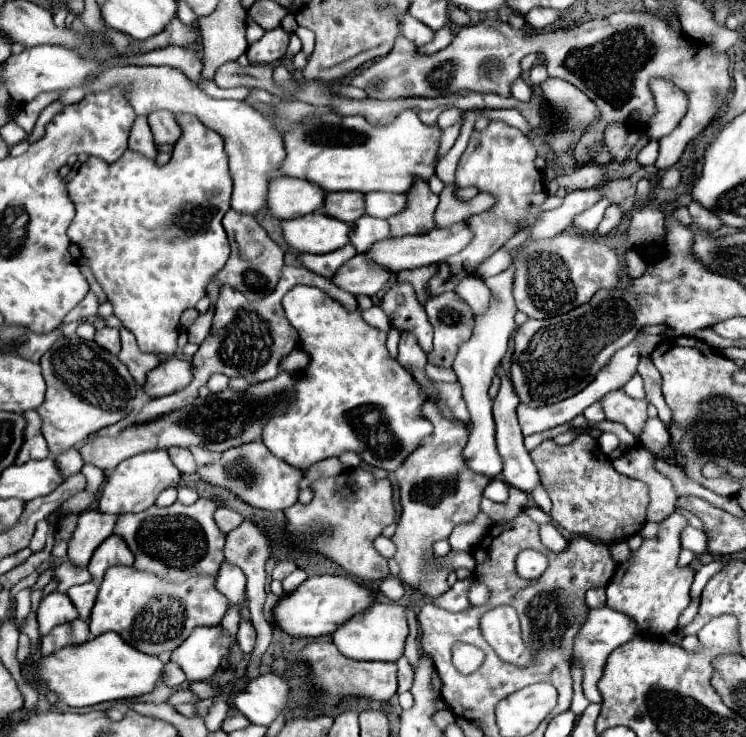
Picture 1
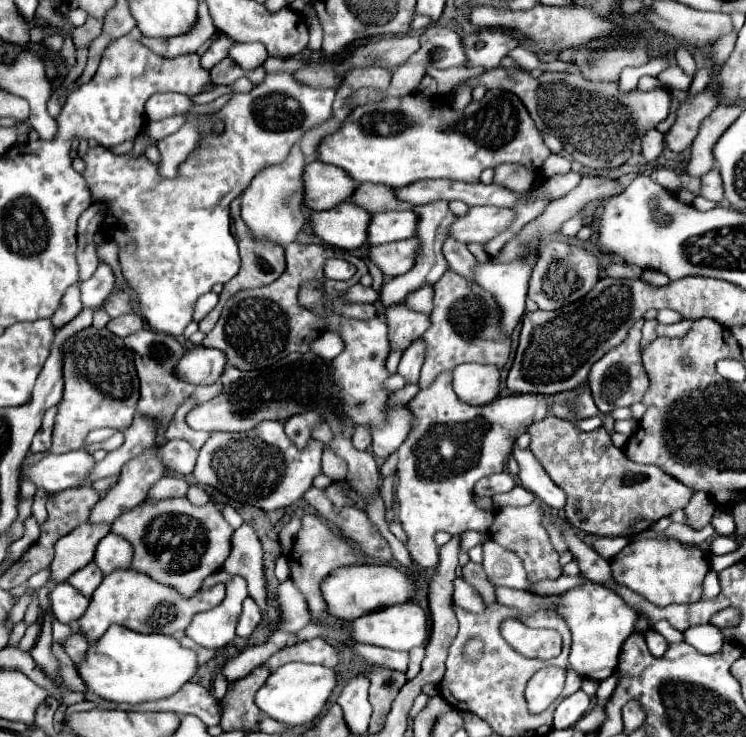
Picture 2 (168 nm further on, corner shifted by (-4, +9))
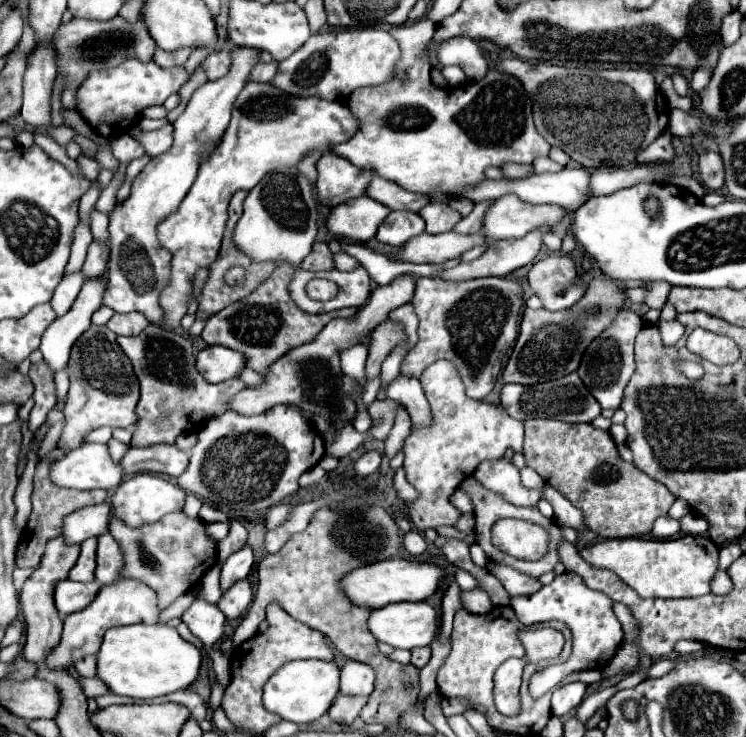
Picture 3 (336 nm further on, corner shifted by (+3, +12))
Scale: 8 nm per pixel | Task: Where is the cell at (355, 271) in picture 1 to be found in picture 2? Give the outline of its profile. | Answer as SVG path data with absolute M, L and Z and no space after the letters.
M412 237L412 239L394 241L388 245L372 247L368 257L380 267L380 271L384 275L396 277L396 275L402 275L414 267L418 249L420 249L420 243L416 237Z

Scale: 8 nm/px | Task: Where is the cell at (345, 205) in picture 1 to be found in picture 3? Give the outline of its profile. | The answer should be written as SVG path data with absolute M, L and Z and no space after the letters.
M375 176L375 180L371 180L371 184L367 186L367 196L371 196L373 200L379 200L383 204L387 204L387 208L391 210L409 210L409 212L419 212L429 198L423 194L415 194L409 190L403 190L401 186L397 186L395 182L389 182L385 178Z

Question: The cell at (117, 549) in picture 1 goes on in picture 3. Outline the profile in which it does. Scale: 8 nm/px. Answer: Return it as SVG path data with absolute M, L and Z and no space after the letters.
M105 532L97 538L97 572L95 580L99 584L111 584L119 578L119 568L123 568L123 550L117 540Z

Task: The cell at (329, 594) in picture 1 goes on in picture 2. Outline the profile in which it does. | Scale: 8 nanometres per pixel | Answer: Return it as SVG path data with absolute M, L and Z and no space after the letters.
M354 565L354 567L340 567L338 571L330 573L326 577L326 583L322 583L322 593L324 599L328 601L332 615L338 615L338 619L354 621L382 607L414 601L416 585L410 575L392 565Z

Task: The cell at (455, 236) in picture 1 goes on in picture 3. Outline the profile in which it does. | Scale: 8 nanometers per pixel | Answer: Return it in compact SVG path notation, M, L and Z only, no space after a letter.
M503 196L487 208L487 216L483 216L481 232L489 236L489 240L503 238L523 238L527 232L543 226L553 226L559 218L565 216L565 210L553 204L527 204L517 196Z

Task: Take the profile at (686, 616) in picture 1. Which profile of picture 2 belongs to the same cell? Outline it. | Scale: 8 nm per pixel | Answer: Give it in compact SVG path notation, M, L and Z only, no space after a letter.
M710 571L704 579L704 595L702 599L712 599L720 593L720 583L718 583L718 573L716 571Z

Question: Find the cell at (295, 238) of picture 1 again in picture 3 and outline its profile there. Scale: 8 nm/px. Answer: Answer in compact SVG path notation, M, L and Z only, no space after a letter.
M357 196L355 200L347 200L347 204L335 206L325 226L333 236L339 236L349 242L367 242L375 236L379 224L391 210L369 196Z

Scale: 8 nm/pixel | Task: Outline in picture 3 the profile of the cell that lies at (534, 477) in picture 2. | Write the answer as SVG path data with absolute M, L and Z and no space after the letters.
M545 484L543 490L541 490L541 496L553 506L553 510L555 510L555 520L557 520L559 524L571 526L571 528L575 528L575 530L585 528L581 512L579 512L575 506L571 506L569 500L567 500L559 490L555 490L555 488L551 488L549 484Z

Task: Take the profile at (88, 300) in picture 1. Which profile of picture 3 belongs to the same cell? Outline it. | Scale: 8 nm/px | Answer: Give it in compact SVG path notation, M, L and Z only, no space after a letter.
M91 242L89 250L87 250L87 260L81 268L81 274L85 280L91 280L91 278L99 278L99 276L105 276L105 270L107 270L107 260L109 260L109 248L97 244L97 242Z

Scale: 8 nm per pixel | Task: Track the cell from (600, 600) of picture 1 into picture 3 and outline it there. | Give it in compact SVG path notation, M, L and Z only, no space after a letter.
M487 560L487 566L485 566L501 584L503 588L507 588L507 592L511 596L525 596L525 594L533 594L541 588L541 582L539 578L533 578L533 576L527 576L511 566L505 566L505 564L499 564L495 560Z

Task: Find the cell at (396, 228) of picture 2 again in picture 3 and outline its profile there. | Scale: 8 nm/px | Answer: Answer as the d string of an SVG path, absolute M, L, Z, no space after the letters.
M391 212L391 216L387 216L387 220L379 226L379 232L375 234L375 238L387 246L401 246L409 238L421 234L423 230L425 230L425 222L419 214Z

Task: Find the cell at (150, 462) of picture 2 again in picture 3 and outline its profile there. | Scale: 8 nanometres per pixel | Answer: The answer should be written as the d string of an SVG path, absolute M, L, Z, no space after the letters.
M93 504L81 510L75 510L65 518L63 526L63 536L69 544L81 544L87 538L101 536L107 532L109 526L109 516L111 516L111 504Z

